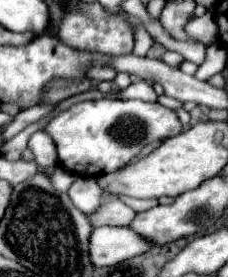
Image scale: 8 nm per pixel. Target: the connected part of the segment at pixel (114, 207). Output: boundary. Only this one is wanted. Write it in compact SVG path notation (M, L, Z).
M111 197L99 205L97 211L87 215L89 223L95 227L103 225L129 225L129 221L135 217L135 211L129 209L123 201Z

